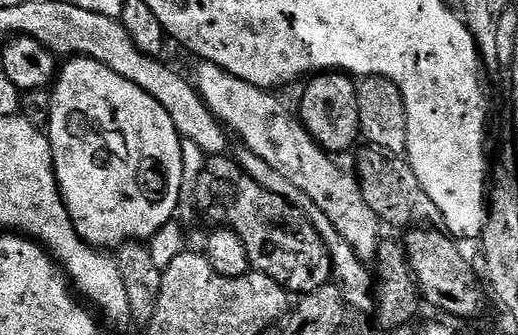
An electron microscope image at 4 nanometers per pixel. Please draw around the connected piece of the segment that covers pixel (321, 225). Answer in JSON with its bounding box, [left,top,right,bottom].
[241,152,377,314]

